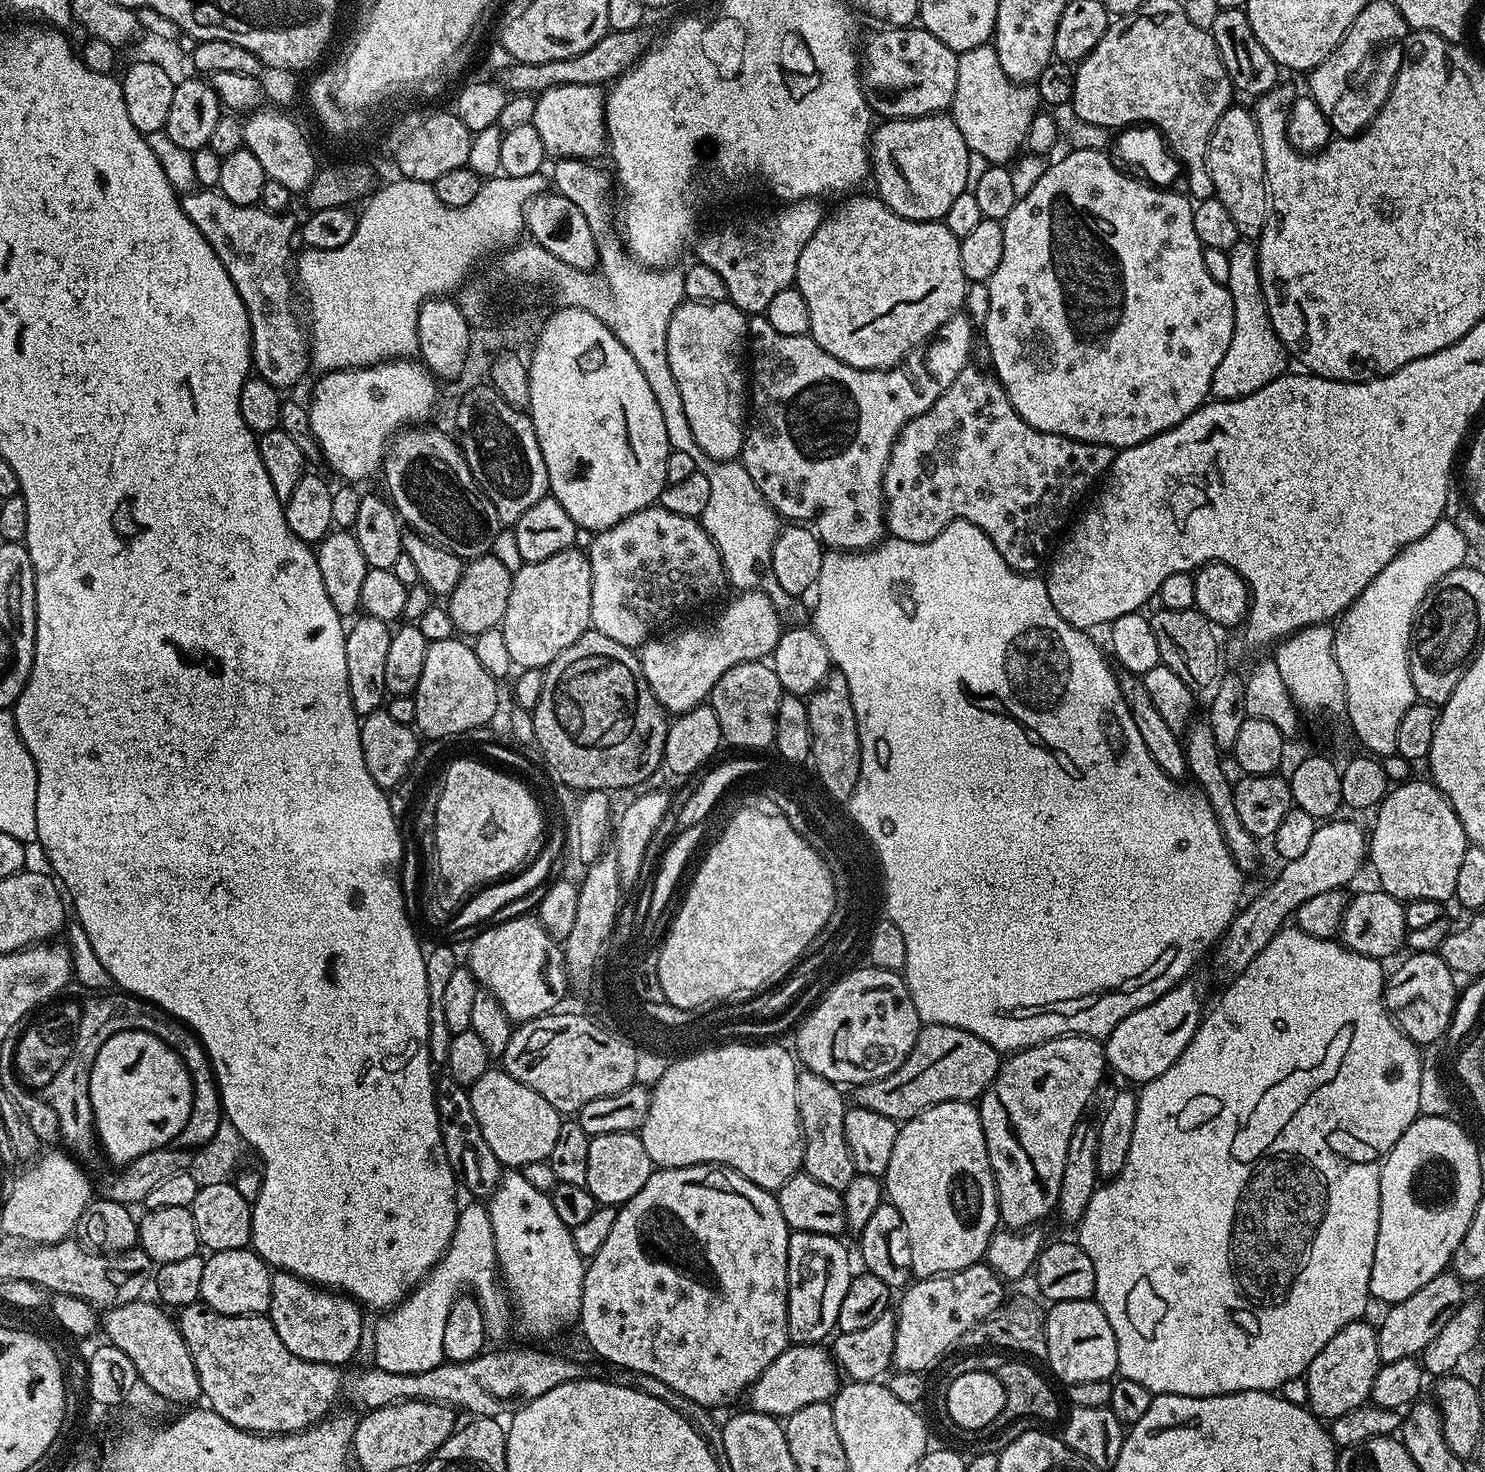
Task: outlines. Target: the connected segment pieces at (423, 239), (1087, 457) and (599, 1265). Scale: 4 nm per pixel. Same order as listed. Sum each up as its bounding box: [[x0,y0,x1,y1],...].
[[294,174,546,373],[884,366,1114,574],[578,1164,790,1406]]

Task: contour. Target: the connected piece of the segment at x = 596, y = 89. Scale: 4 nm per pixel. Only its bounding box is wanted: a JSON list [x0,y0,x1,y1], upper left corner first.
[533,84,606,161]

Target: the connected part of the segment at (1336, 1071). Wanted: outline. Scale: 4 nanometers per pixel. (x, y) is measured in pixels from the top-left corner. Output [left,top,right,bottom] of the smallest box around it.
[1078,926,1422,1396]

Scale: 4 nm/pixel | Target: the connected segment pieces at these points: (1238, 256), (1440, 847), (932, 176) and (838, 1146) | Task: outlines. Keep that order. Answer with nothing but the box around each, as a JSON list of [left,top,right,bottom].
[[1211,238,1290,400],[1368,778,1468,902],[870,114,970,221],[794,1071,858,1193]]

